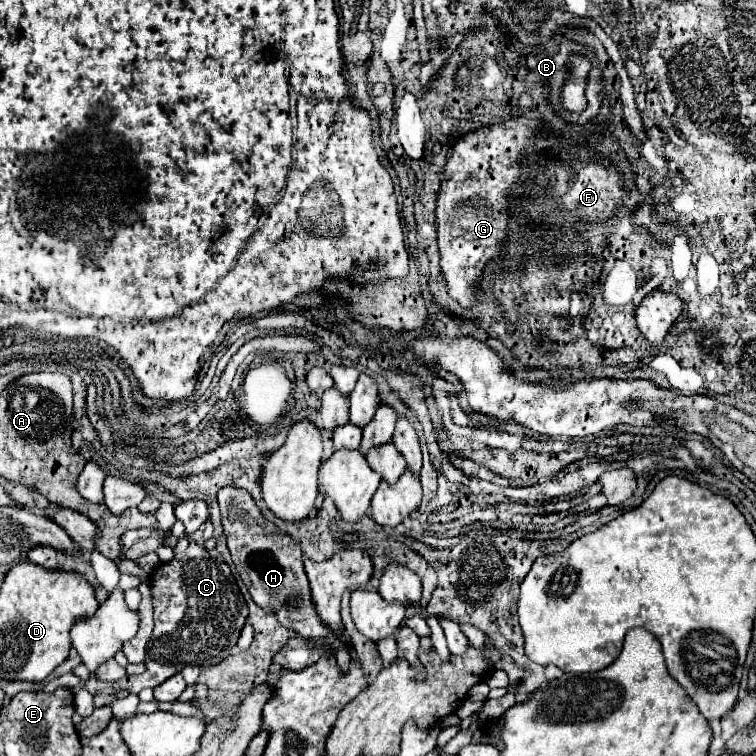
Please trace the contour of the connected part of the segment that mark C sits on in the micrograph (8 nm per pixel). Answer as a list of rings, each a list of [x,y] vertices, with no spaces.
[[[183,535],[177,541],[173,553],[175,553],[173,561],[159,565],[151,575],[155,629],[147,643],[145,673],[127,675],[121,681],[113,683],[99,681],[95,677],[83,683],[72,673],[67,673],[44,685],[42,690],[45,693],[52,693],[58,687],[67,686],[73,694],[76,694],[83,688],[93,695],[95,707],[103,707],[111,705],[117,699],[117,691],[121,689],[139,693],[147,687],[161,685],[163,681],[179,673],[185,665],[197,665],[197,667],[217,665],[231,653],[245,625],[249,609],[229,565],[211,557],[205,547],[197,545],[187,535]]]

